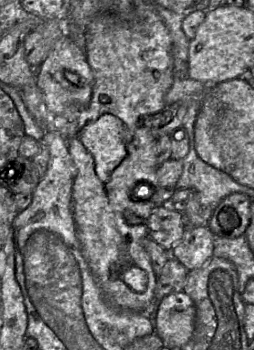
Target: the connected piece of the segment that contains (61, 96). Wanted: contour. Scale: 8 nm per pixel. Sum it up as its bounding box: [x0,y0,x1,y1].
[36,34,91,138]

